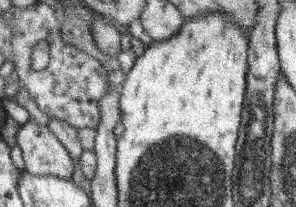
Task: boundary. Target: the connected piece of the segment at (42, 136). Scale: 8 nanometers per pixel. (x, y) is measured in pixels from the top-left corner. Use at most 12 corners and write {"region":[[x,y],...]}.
{"region":[[46,125],[20,126],[25,170],[72,179],[75,162]]}

